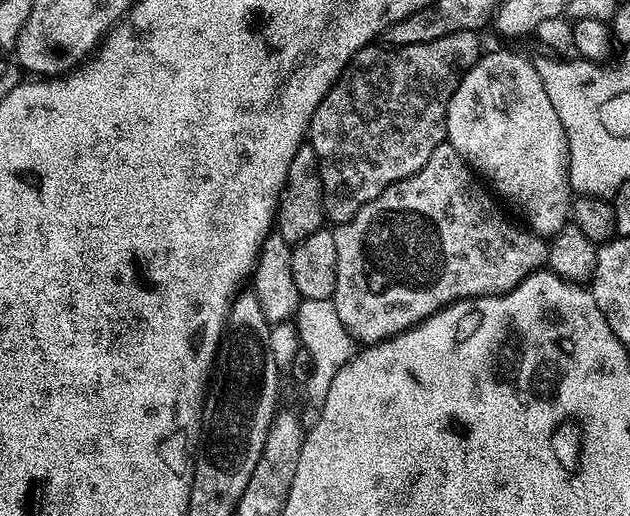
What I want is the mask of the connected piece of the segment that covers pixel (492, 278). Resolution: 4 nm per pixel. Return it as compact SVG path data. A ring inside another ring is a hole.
M444 141L441 145L437 145L437 149L433 149L433 157L425 161L421 170L389 185L389 189L385 189L377 197L373 197L373 201L357 209L357 213L349 221L338 224L333 231L337 241L337 285L333 302L337 309L337 317L341 317L341 325L345 325L345 329L356 344L384 343L386 339L391 339L394 335L399 335L410 327L417 326L418 323L428 319L431 315L436 315L452 303L460 303L462 299L480 299L483 295L504 295L505 292L512 291L517 285L521 285L525 277L529 277L535 271L544 270L547 267L548 240L544 236L536 235L534 231L518 222L517 224L510 223L503 216L503 211L498 205L500 206L496 196L480 182L476 172L471 170L471 166L468 165L463 155L457 153L457 149L453 149L451 143Z

